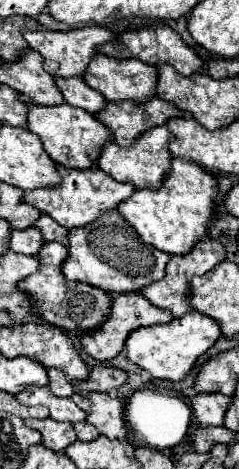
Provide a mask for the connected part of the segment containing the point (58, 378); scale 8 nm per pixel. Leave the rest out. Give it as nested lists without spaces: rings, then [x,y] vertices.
[[[47,368],[47,374],[49,374],[49,390],[55,396],[71,396],[73,394],[73,384],[57,368]]]

